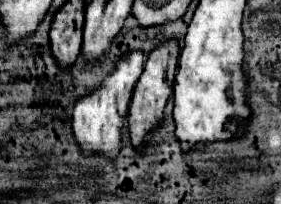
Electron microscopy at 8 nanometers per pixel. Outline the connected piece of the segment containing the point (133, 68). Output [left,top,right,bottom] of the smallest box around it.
[72,51,144,159]

